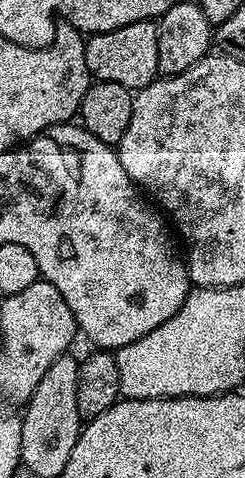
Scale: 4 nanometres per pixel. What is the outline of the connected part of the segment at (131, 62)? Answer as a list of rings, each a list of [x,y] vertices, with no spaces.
[[[154,20],[129,23],[113,31],[92,33],[86,38],[85,63],[95,81],[121,83],[121,87],[132,91],[144,89],[160,76],[157,63],[157,31]]]

